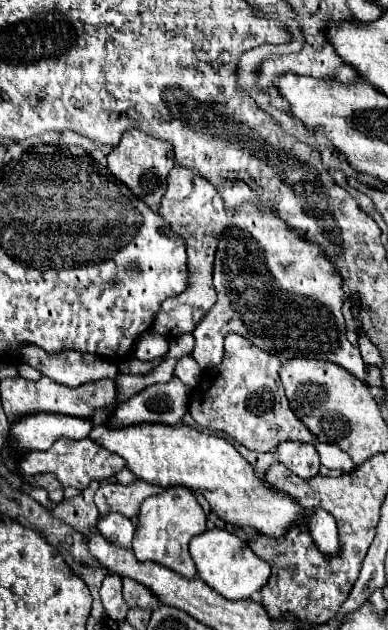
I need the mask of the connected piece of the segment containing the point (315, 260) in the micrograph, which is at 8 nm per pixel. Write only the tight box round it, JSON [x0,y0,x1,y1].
[191,204,365,380]

